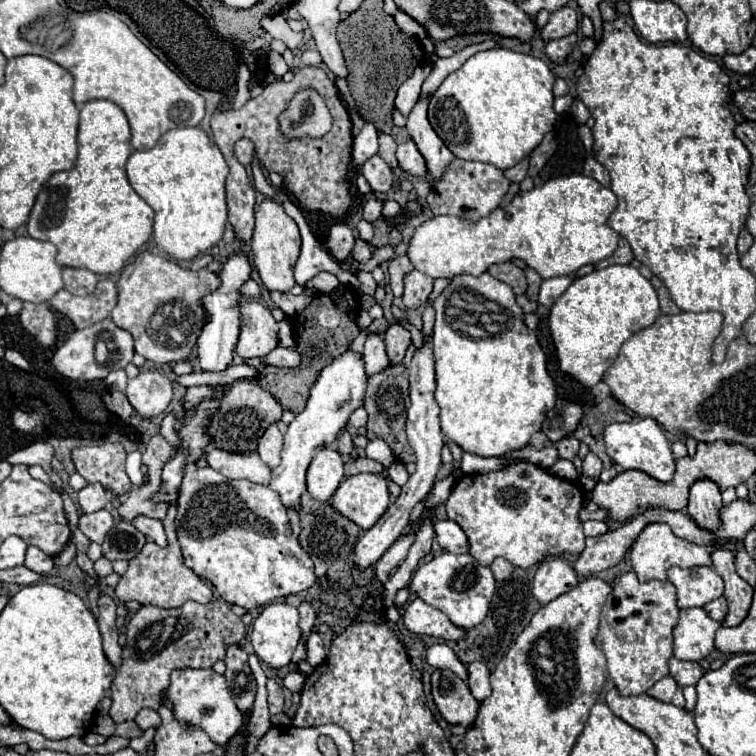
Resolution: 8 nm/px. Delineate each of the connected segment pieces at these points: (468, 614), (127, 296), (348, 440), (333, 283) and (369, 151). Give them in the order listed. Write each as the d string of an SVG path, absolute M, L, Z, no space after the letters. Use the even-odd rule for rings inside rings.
M442 552L440 556L434 556L428 564L422 564L414 572L410 590L416 592L426 604L444 612L456 626L468 630L478 626L486 618L496 590L496 582L492 570L488 566L482 566L474 556Z
M146 250L122 272L116 284L118 304L110 316L116 326L132 334L136 350L156 350L158 364L172 364L188 358L194 350L200 326L204 324L200 298L218 284L220 280L212 272L192 272Z
M344 429L344 432L342 432L340 434L340 438L338 438L338 452L340 452L342 456L350 456L350 454L352 454L352 450L354 450L352 436L348 434L346 429Z
M320 272L320 274L316 274L312 280L308 280L306 286L308 286L310 290L320 292L320 294L330 294L330 292L338 286L338 280L336 280L336 276L330 274L330 272Z
M366 122L364 128L360 130L360 134L354 138L354 146L352 146L352 164L362 166L370 156L374 156L378 152L378 128L374 126L374 122Z

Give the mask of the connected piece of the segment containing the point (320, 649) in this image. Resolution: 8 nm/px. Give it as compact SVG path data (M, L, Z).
M316 630L310 632L306 648L308 648L308 658L306 660L310 662L310 666L314 666L314 668L320 666L324 662L324 658L326 658L326 652L324 652L324 646L322 646L322 638L318 636Z

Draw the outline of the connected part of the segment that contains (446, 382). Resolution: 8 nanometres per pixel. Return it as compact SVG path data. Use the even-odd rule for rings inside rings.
M484 272L480 276L468 276L468 274L454 276L450 280L450 284L444 288L444 292L434 300L434 312L436 312L436 324L434 324L434 336L432 336L434 362L436 362L436 392L434 392L434 396L436 396L436 402L440 406L440 422L442 422L442 432L446 434L446 438L456 442L462 450L474 452L480 456L504 456L510 450L518 450L520 446L526 446L530 442L530 436L540 430L546 412L550 408L554 408L556 386L554 386L554 380L550 378L550 374L546 370L546 356L538 344L536 332L524 324L524 312L516 304L516 296L514 296L512 288L508 284L492 278L488 272Z

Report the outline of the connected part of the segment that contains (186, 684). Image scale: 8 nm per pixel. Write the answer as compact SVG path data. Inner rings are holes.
M212 668L208 670L174 670L172 672L172 684L166 692L166 696L174 702L174 716L180 722L192 722L212 738L216 744L226 744L242 726L244 714L234 704L234 698L226 686L226 678L216 674Z

